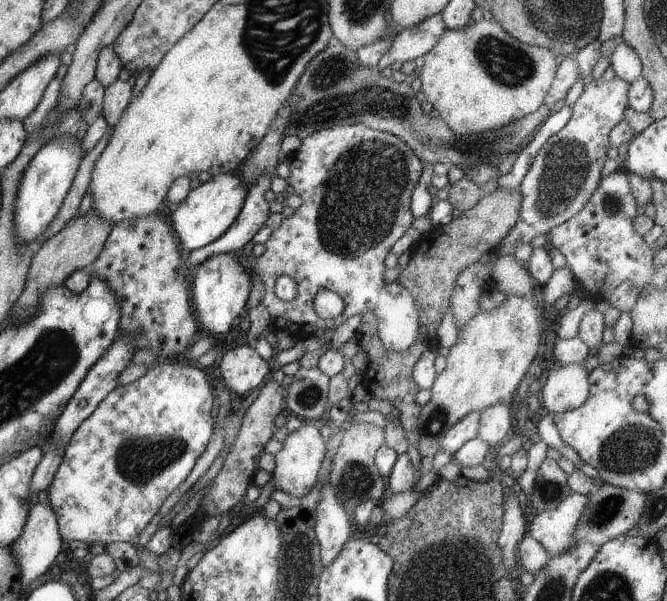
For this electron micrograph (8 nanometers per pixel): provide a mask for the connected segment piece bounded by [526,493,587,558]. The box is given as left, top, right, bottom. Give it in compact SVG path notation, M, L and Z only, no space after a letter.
M579 493L569 494L553 510L537 511L527 523L526 534L537 540L550 558L563 554L573 542L575 526L585 504L587 496Z

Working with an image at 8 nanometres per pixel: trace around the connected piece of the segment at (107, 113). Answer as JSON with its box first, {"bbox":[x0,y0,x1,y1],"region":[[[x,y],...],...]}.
{"bbox":[102,79,133,127],"region":[[[119,79],[111,82],[107,88],[104,88],[102,98],[102,115],[108,127],[115,126],[123,114],[123,109],[131,100],[131,88],[133,84]]]}

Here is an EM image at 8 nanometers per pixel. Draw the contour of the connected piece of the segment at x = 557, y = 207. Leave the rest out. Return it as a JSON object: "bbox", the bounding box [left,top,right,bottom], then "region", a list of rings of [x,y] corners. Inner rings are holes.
{"bbox":[495,77,628,256],"region":[[[613,77],[612,80],[592,79],[589,84],[582,88],[581,95],[575,100],[571,107],[571,116],[567,124],[545,140],[545,144],[535,154],[529,170],[525,172],[519,186],[518,193],[521,195],[521,206],[519,206],[517,222],[513,224],[509,232],[505,234],[496,245],[495,256],[513,256],[518,244],[529,244],[535,236],[544,235],[550,228],[569,220],[577,214],[595,190],[601,178],[603,164],[608,159],[606,152],[609,150],[608,134],[611,128],[622,120],[623,110],[627,104],[628,84],[620,78]]]}

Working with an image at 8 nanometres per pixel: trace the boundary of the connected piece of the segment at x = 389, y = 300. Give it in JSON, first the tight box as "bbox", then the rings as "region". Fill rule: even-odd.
{"bbox":[235,123,421,352],"region":[[[359,123],[335,125],[318,130],[301,140],[298,150],[290,156],[289,176],[286,179],[286,184],[301,198],[301,205],[291,216],[284,218],[278,228],[271,231],[264,242],[265,251],[261,256],[248,259],[245,250],[235,253],[235,260],[245,272],[255,272],[259,276],[263,284],[263,296],[259,304],[267,308],[273,327],[296,328],[301,333],[317,328],[334,331],[351,316],[368,313],[378,320],[378,337],[387,350],[399,352],[415,342],[419,314],[413,296],[396,280],[385,282],[383,272],[386,269],[384,260],[391,246],[410,227],[410,196],[421,170],[421,160],[399,138]],[[279,276],[293,278],[297,284],[297,294],[289,302],[283,302],[275,296],[274,284]],[[319,289],[331,290],[343,299],[343,312],[337,318],[321,320],[315,314],[313,299]]]}

